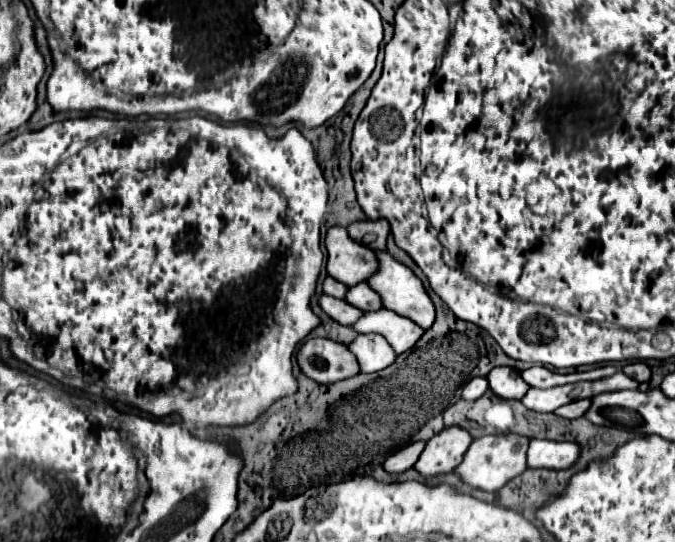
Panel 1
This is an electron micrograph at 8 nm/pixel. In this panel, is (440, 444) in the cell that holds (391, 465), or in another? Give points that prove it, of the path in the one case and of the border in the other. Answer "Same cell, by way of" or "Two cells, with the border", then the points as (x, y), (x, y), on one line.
Two cells, with the border (414, 468), (415, 463), (417, 463), (419, 457), (421, 456), (421, 453), (423, 453), (423, 451), (425, 450), (426, 442)

